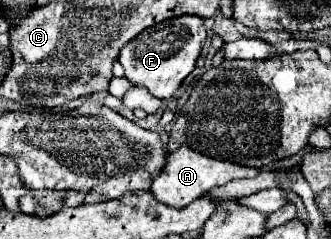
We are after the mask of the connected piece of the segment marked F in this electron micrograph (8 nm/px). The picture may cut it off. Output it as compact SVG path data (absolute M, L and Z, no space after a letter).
M178 16L170 22L160 22L158 26L146 28L138 38L130 40L120 52L120 64L124 66L124 76L132 84L146 86L156 98L170 98L180 88L182 80L194 70L196 58L200 56L202 44L206 40L204 20L198 16Z

